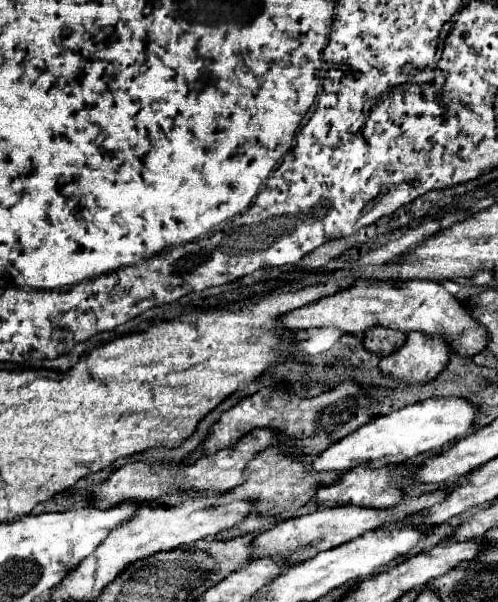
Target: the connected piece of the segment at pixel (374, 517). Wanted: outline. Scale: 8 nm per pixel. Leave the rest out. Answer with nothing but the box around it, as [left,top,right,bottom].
[252,490,446,566]

